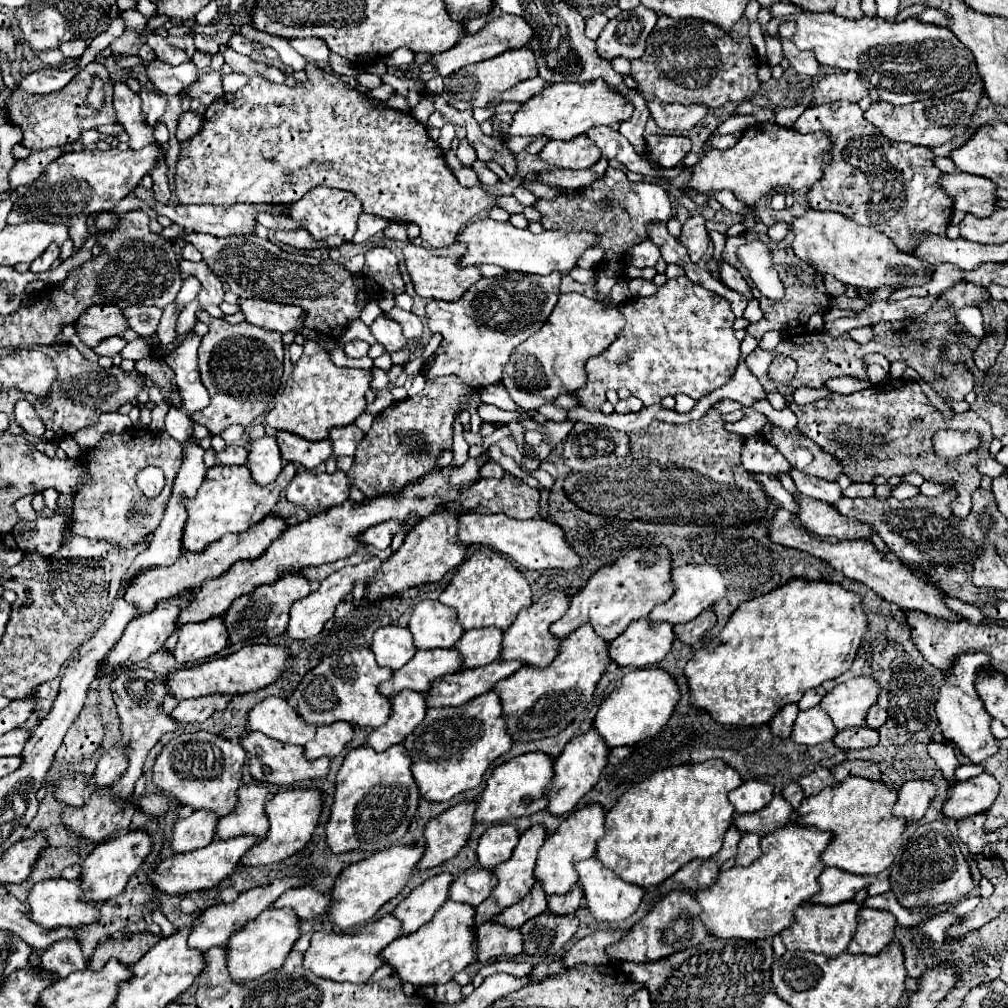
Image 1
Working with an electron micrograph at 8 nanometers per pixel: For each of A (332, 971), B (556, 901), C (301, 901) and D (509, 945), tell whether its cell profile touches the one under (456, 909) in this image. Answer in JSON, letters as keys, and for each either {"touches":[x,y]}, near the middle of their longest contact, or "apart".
{"A":{"touches":[386,946]},"B":"apart","C":"apart","D":{"touches":[476,942]}}

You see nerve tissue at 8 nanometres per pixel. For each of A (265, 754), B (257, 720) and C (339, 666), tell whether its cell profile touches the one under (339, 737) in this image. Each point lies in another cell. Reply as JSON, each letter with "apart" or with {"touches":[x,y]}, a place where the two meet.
{"A":{"touches":[314,758]},"B":{"touches":[313,736]},"C":{"touches":[335,722]}}

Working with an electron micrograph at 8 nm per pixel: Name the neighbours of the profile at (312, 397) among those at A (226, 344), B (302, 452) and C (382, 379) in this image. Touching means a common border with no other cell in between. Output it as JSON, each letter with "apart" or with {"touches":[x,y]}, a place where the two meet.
{"A":{"touches":[267,412]},"B":{"touches":[301,436]},"C":{"touches":[371,379]}}

